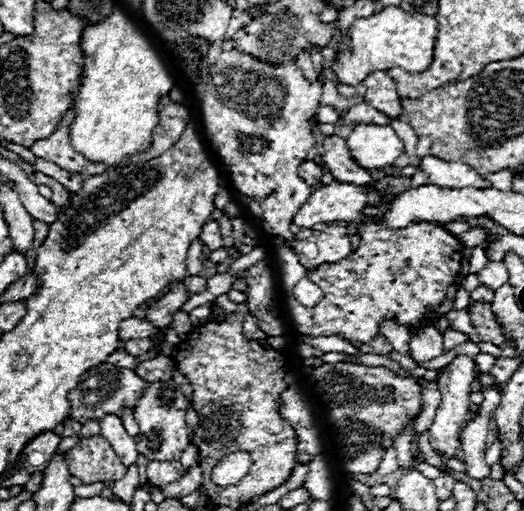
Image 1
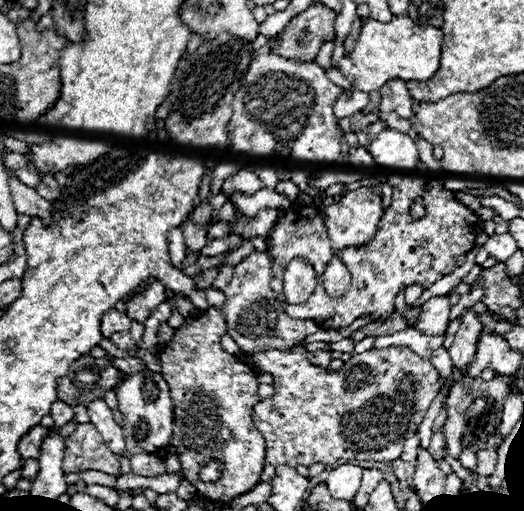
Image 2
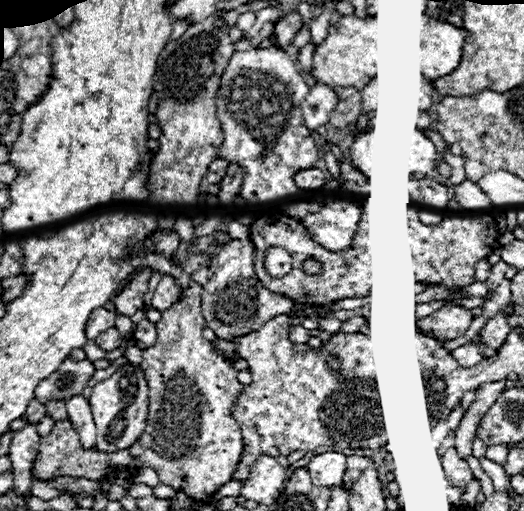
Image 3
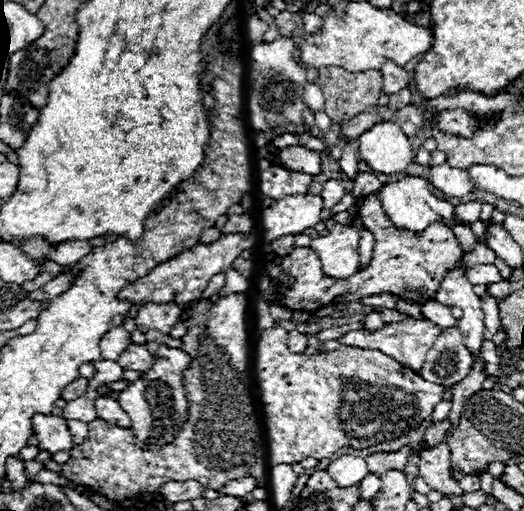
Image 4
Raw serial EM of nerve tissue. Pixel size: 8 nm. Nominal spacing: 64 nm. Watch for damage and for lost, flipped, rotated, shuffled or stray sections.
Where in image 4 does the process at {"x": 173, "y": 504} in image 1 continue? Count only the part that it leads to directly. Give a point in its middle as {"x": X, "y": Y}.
{"x": 225, "y": 507}

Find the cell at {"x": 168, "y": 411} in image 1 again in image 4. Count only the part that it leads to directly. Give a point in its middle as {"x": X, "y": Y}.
{"x": 156, "y": 404}

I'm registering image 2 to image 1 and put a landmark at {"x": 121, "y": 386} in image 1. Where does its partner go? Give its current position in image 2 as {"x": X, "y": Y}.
{"x": 107, "y": 378}

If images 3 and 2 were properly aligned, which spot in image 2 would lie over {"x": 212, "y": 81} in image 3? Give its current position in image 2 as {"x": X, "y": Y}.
{"x": 237, "y": 84}

